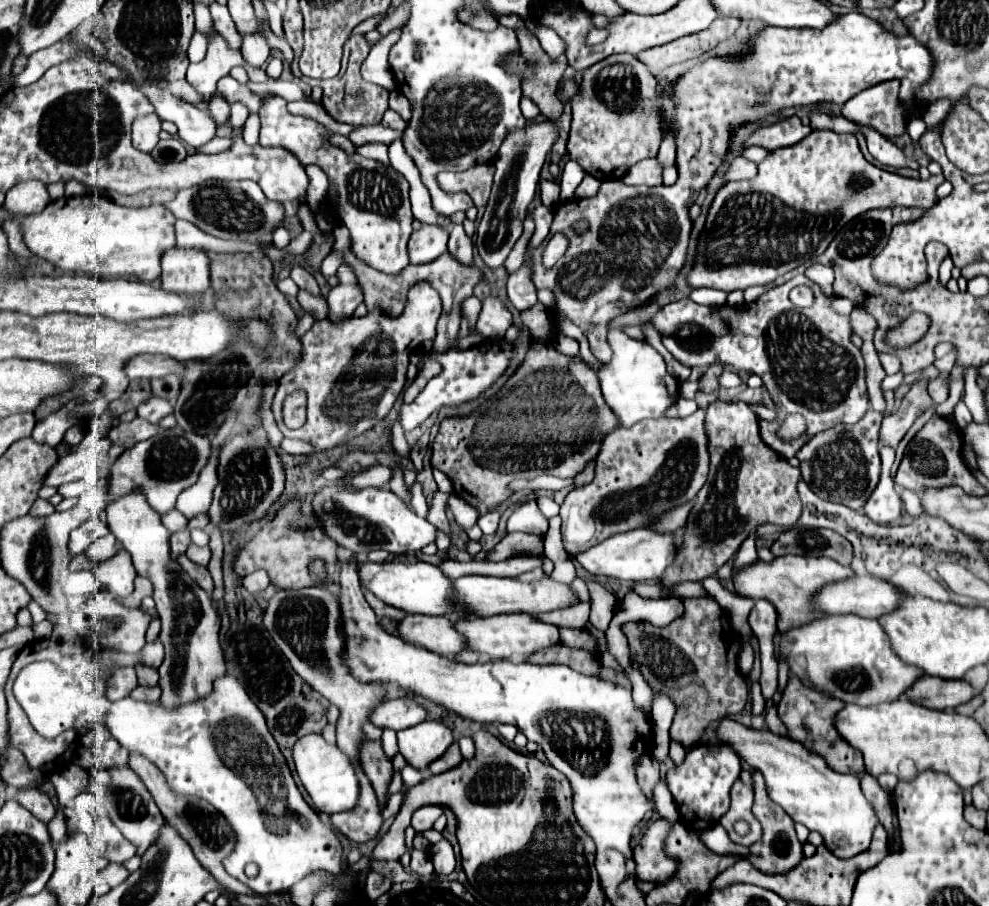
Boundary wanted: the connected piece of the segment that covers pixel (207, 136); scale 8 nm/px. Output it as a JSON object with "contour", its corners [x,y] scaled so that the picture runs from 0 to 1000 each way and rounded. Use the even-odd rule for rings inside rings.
{"contour":[[[137,95],[139,99],[145,99],[147,106],[155,113],[159,119],[159,128],[163,132],[171,132],[179,139],[179,150],[195,161],[203,163],[209,159],[213,152],[217,152],[219,139],[215,137],[213,128],[193,115],[187,115],[187,110],[171,104],[169,99],[159,99],[159,95]]]}

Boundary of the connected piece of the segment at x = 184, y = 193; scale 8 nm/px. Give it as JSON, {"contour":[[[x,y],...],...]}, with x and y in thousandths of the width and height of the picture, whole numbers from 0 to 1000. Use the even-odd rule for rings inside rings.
{"contour":[[[211,199],[201,208],[191,208],[179,212],[177,221],[167,225],[179,241],[185,241],[205,256],[225,263],[225,265],[260,265],[268,256],[276,256],[288,241],[288,230],[284,223],[270,221],[264,208],[256,199],[244,201],[223,201]]]}

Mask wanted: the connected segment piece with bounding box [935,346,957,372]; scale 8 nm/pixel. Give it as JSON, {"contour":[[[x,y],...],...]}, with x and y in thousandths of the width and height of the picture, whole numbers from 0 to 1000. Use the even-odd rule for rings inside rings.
{"contour":[[[964,382],[964,386],[960,389],[960,391],[956,391],[953,395],[949,395],[949,397],[945,397],[945,404],[947,404],[947,408],[949,411],[962,411],[962,406],[966,404],[966,397],[968,397],[968,384]]]}

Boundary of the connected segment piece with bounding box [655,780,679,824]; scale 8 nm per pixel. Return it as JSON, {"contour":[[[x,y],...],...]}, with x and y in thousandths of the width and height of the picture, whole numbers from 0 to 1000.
{"contour":[[[670,861],[662,868],[662,883],[664,883],[664,896],[666,896],[670,903],[678,905],[678,909],[683,909],[685,903],[687,903],[687,901],[685,901],[685,892],[683,892],[680,881],[678,881],[678,874],[672,870],[672,863],[670,863]]]}

